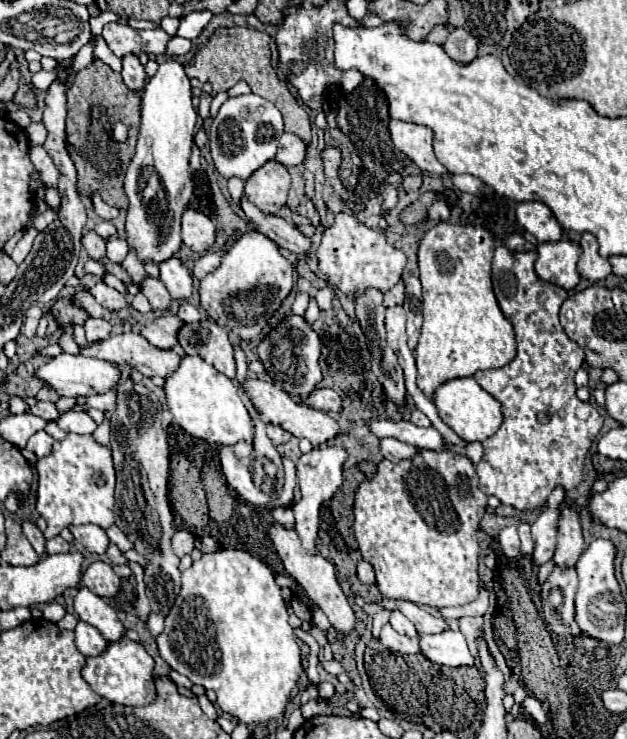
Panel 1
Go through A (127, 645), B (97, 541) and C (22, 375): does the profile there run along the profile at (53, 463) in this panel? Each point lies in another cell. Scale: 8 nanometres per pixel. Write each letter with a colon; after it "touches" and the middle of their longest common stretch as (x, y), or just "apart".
A: apart
B: touches (88, 523)
C: apart

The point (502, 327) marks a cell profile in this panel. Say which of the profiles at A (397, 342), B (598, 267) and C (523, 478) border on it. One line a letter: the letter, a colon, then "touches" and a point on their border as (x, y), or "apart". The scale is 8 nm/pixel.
A: touches (416, 379)
B: apart
C: touches (506, 318)

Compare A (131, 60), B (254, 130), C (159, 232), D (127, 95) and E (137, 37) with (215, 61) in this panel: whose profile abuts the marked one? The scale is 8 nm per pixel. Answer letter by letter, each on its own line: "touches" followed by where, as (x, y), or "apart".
A: apart
B: touches (273, 105)
C: touches (186, 73)
D: apart
E: apart

